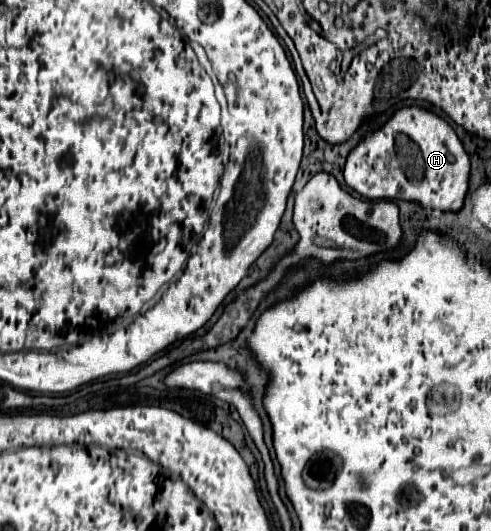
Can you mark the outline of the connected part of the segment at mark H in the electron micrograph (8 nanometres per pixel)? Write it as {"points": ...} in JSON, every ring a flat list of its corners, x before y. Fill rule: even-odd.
{"points":[[405,106,377,130,367,132,349,152,345,162,345,182,369,200,415,200,425,208,459,210,469,182,469,156,455,130,435,112],[397,136,407,136,407,144,395,146]]}

